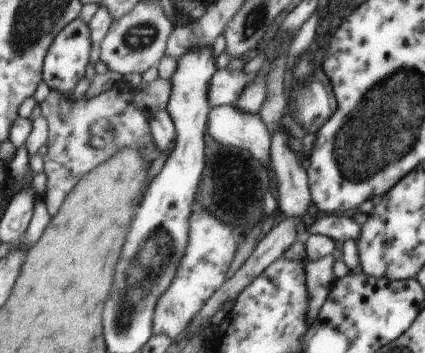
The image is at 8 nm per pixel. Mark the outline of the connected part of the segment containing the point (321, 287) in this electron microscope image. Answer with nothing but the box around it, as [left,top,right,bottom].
[304,254,338,322]

